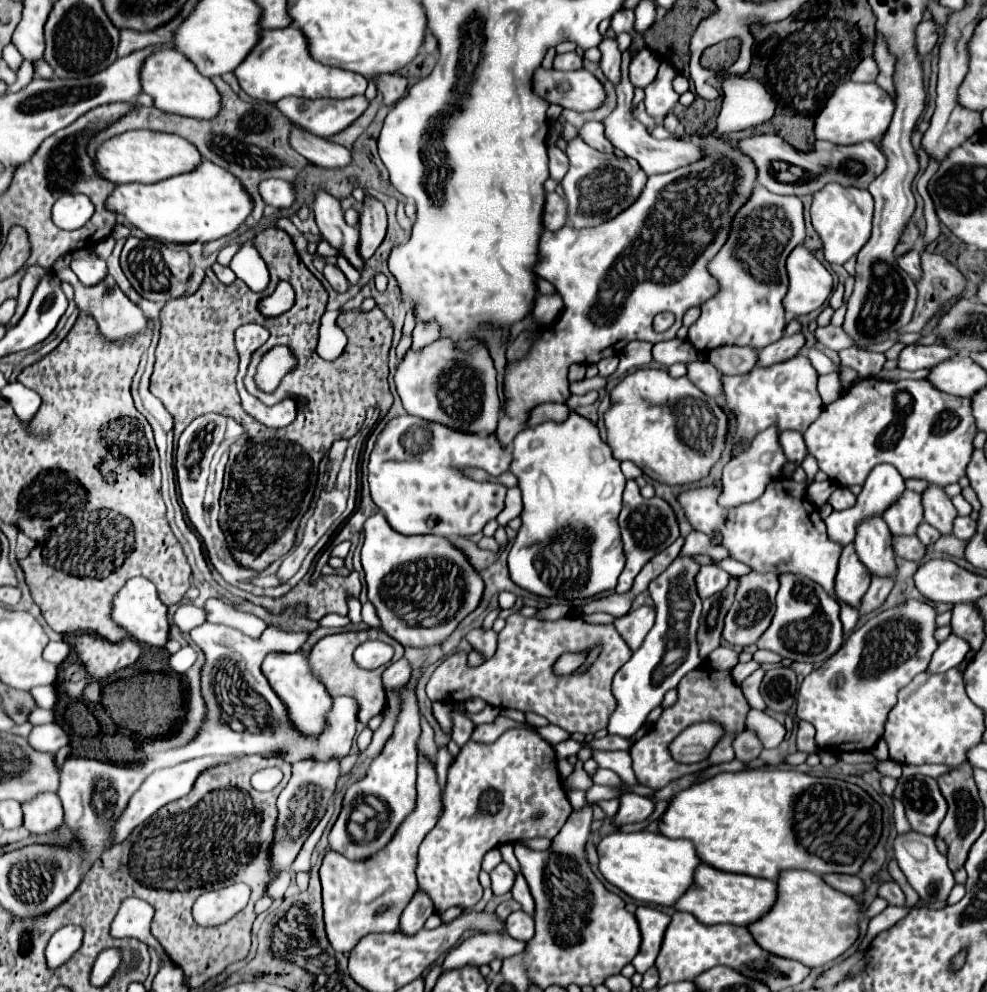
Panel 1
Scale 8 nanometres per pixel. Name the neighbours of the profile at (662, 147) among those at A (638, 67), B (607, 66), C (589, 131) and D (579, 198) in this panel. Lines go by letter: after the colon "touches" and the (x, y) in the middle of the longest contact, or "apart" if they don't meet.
A: touches (628, 74)
B: touches (621, 70)
C: touches (606, 137)
D: touches (638, 164)

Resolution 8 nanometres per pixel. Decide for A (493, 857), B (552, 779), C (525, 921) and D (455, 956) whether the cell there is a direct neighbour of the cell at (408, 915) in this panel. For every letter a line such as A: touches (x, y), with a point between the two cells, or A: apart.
A: apart
B: touches (429, 899)
C: apart
D: apart

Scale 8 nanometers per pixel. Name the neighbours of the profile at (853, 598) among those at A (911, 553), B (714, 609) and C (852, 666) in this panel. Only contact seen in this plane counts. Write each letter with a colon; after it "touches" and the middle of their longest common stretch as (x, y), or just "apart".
A: apart
B: apart
C: apart

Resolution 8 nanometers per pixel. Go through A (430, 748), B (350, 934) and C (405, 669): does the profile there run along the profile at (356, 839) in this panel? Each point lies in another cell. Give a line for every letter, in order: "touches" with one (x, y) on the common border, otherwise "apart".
A: touches (419, 734)
B: touches (396, 829)
C: touches (403, 684)

